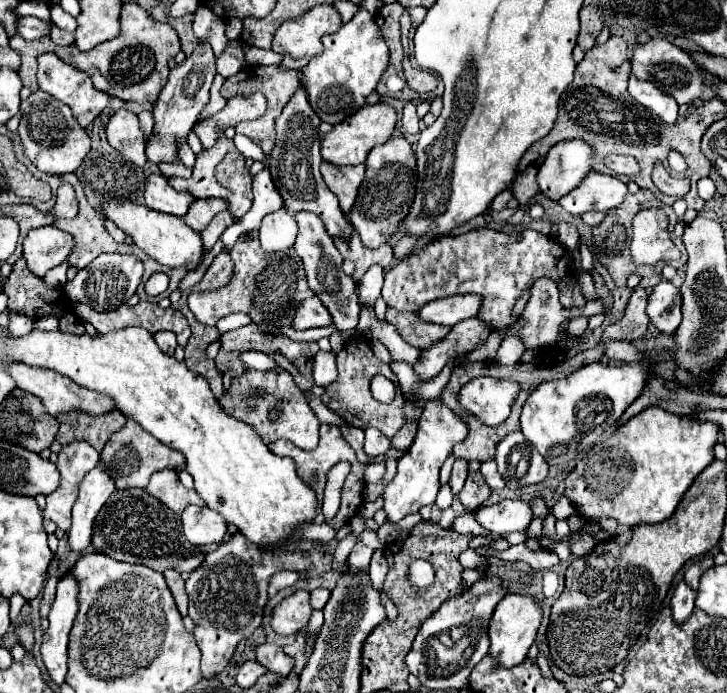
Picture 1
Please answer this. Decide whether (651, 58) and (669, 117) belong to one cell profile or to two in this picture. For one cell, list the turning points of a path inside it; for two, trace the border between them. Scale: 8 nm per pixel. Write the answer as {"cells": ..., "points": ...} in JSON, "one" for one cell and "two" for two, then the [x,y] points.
{"cells":"two","points":[[630,75],[638,78],[638,81],[649,81],[657,86],[657,88],[664,90],[675,98],[678,105]]}

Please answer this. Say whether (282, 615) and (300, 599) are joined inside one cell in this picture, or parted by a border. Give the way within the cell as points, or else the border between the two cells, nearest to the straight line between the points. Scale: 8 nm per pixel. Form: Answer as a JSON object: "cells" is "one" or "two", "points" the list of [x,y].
{"cells":"one","points":[[292,606]]}

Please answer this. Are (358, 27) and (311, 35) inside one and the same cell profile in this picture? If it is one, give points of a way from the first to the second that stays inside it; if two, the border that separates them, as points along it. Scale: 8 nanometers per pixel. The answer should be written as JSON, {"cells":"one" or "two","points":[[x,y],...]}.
{"cells":"two","points":[[298,71],[307,66],[315,56],[321,54],[321,38],[325,34],[338,32],[344,23]]}

